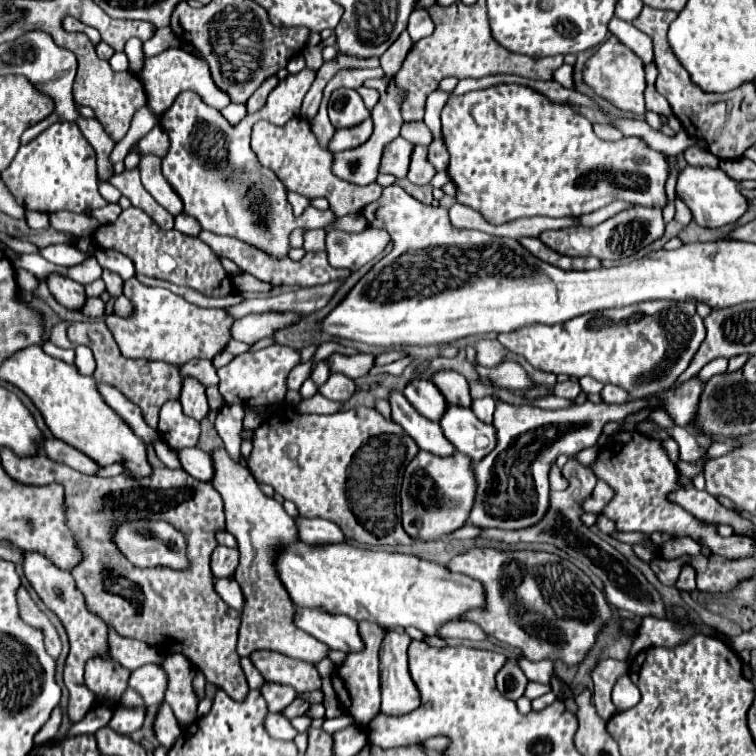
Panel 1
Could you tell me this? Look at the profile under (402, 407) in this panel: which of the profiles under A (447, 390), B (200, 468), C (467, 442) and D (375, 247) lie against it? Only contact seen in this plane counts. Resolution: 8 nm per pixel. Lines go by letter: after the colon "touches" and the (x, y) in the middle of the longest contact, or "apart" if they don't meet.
A: apart
B: apart
C: touches (446, 437)
D: apart

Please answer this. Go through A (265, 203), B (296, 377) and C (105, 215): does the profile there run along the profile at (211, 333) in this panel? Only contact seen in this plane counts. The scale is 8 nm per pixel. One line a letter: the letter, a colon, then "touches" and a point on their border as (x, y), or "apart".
A: apart
B: apart
C: apart

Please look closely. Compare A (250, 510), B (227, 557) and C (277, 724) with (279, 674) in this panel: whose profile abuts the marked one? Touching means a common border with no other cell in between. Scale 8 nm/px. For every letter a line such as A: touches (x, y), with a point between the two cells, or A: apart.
A: touches (284, 655)
B: apart
C: apart

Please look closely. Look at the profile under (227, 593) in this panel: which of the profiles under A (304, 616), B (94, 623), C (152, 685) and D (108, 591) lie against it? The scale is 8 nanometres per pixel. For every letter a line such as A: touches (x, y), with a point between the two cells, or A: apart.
A: apart
B: apart
C: apart
D: touches (222, 598)

